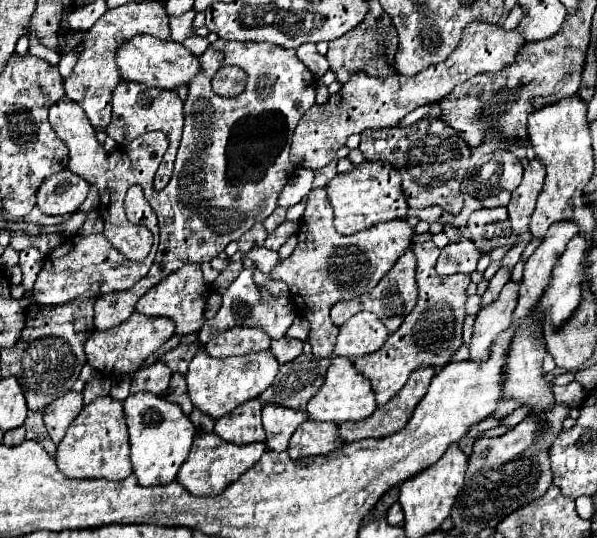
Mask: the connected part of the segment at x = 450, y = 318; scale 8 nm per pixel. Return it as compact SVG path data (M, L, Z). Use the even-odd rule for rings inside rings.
M423 242L411 246L417 258L417 284L419 284L419 300L409 316L405 316L401 328L393 332L387 342L373 354L355 362L355 368L369 378L377 404L387 404L409 380L411 372L421 366L445 366L451 362L453 354L463 344L461 328L465 320L465 302L467 302L467 286L471 284L469 274L453 274L439 276L435 272L435 262L439 258L439 248L433 242Z

